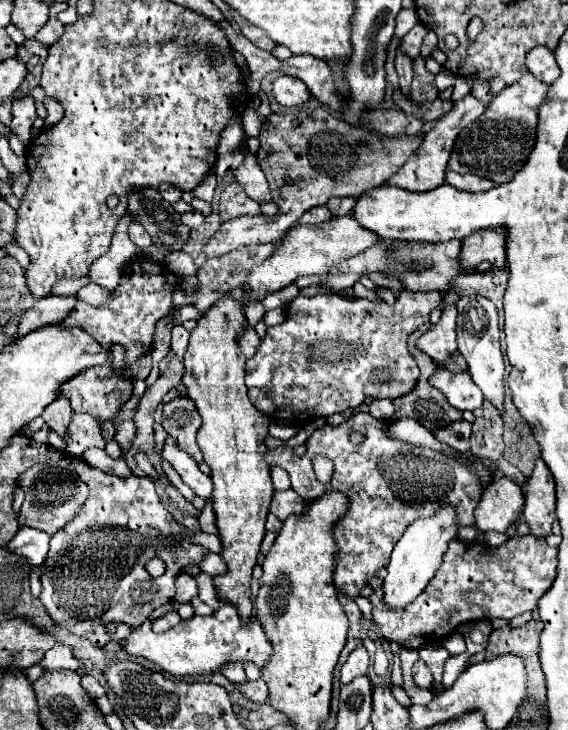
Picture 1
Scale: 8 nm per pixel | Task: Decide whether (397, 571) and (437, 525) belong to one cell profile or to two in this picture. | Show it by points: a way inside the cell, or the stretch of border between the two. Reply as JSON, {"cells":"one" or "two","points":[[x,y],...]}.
{"cells":"one","points":[[422,548]]}

